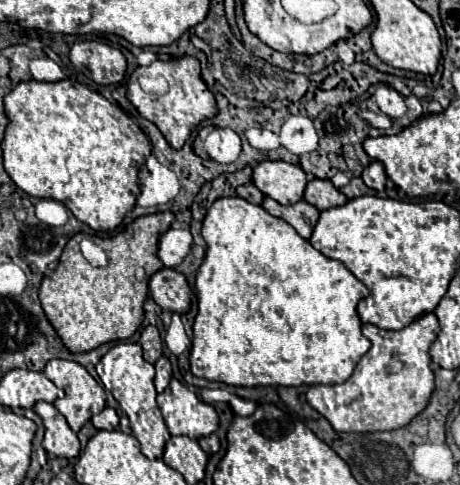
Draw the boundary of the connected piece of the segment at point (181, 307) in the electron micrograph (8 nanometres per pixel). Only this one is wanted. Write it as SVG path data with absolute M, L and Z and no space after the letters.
M160 269L150 277L150 295L166 311L186 313L190 309L192 291L186 277L174 269Z

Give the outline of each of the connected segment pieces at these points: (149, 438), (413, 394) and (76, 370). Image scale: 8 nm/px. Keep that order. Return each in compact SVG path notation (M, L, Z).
M118 343L114 345L98 363L98 377L104 381L108 379L112 383L112 395L122 407L122 411L130 419L130 427L134 437L140 441L142 453L148 459L162 459L164 445L170 439L168 427L162 419L160 407L156 403L156 389L154 389L154 367L144 361L142 347L138 343Z
M426 313L418 321L400 331L386 331L374 325L362 325L362 333L372 347L358 361L354 373L342 385L312 385L306 401L324 415L334 431L366 433L392 431L408 425L430 401L434 389L434 373L430 369L428 349L440 333L434 313Z
M52 359L52 361L48 361L46 367L44 367L44 375L46 375L56 387L64 389L66 397L54 401L54 407L66 417L66 421L68 421L68 425L70 425L72 431L78 433L78 431L82 429L82 425L92 419L92 415L100 413L100 411L106 407L104 387L100 387L100 385L96 383L96 379L94 379L80 363L76 363L76 361L66 361L66 359Z

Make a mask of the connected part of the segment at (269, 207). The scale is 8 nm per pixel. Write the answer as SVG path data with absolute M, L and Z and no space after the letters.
M264 197L262 207L270 215L276 215L276 217L284 219L286 223L290 223L304 239L308 239L312 235L314 225L316 225L318 215L320 215L320 211L314 205L306 203L304 199L298 201L298 203L294 203L294 205L280 205L278 201L274 201L270 197Z

